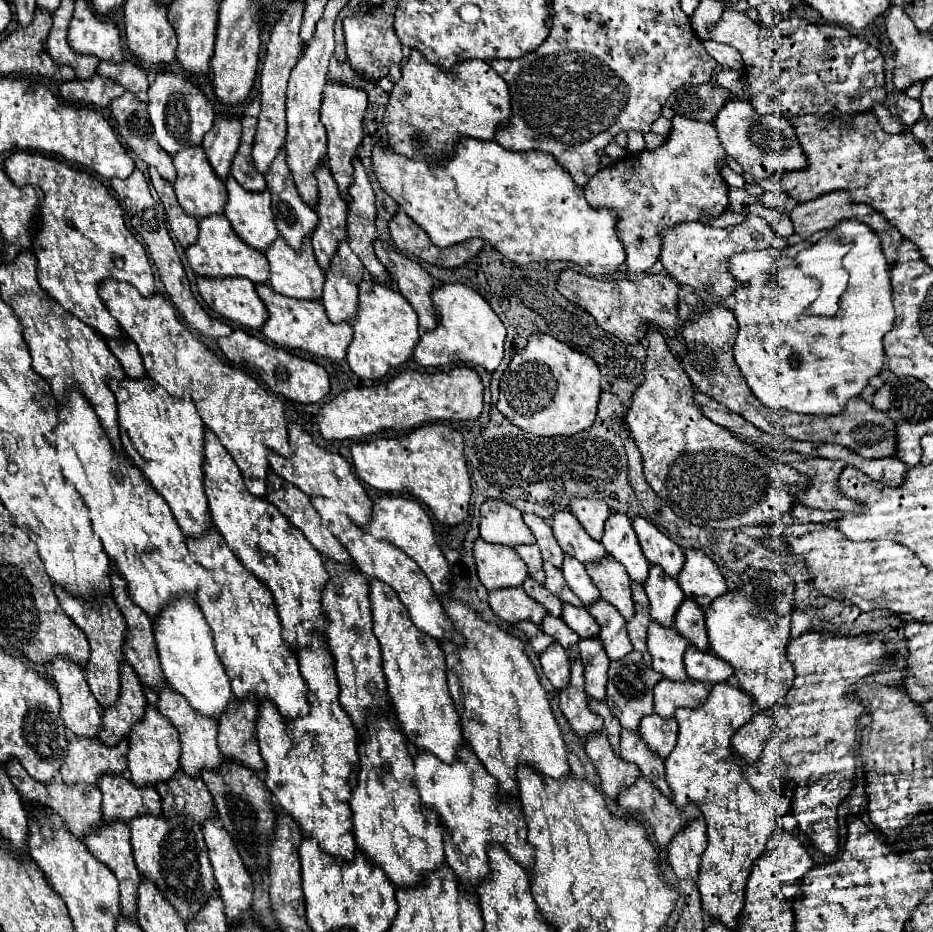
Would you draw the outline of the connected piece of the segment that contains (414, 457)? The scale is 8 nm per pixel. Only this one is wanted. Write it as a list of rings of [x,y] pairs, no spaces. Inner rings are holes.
[[[442,423],[418,427],[400,439],[374,439],[350,447],[356,475],[362,481],[378,491],[426,503],[444,525],[458,525],[468,517],[472,489],[462,451],[462,433]]]

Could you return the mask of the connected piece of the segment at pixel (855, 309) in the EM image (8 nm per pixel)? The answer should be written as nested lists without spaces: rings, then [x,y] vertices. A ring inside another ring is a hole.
[[[870,227],[856,231],[856,243],[844,257],[850,283],[834,317],[802,313],[818,297],[818,281],[802,273],[787,276],[780,255],[780,251],[764,249],[730,257],[728,271],[738,283],[732,313],[740,327],[734,343],[734,361],[762,405],[804,415],[838,415],[852,397],[862,393],[870,377],[880,373],[884,365],[882,339],[894,325],[890,269],[888,265],[882,267],[880,241]],[[750,273],[762,273],[762,277],[750,277]],[[792,277],[796,277],[794,289]]]

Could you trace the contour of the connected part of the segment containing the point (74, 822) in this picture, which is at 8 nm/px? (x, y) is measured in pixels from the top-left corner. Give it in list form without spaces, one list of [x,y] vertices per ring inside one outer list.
[[[10,759],[6,765],[4,765],[12,785],[16,785],[22,801],[30,807],[30,803],[34,805],[42,805],[42,807],[50,807],[52,811],[56,811],[66,827],[76,835],[76,837],[84,837],[86,831],[92,827],[92,825],[98,825],[102,821],[102,813],[100,813],[100,801],[102,801],[102,793],[96,785],[66,785],[64,781],[60,779],[54,779],[54,781],[48,781],[48,783],[40,783],[40,781],[34,781],[26,769],[22,769],[22,765],[18,763],[18,759]]]

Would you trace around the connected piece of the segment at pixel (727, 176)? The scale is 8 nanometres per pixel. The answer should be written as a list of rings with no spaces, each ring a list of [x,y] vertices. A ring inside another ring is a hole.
[[[724,165],[720,173],[722,173],[724,181],[726,181],[730,187],[744,187],[744,179],[742,179],[742,175],[734,173],[734,171],[732,171],[728,165]]]

